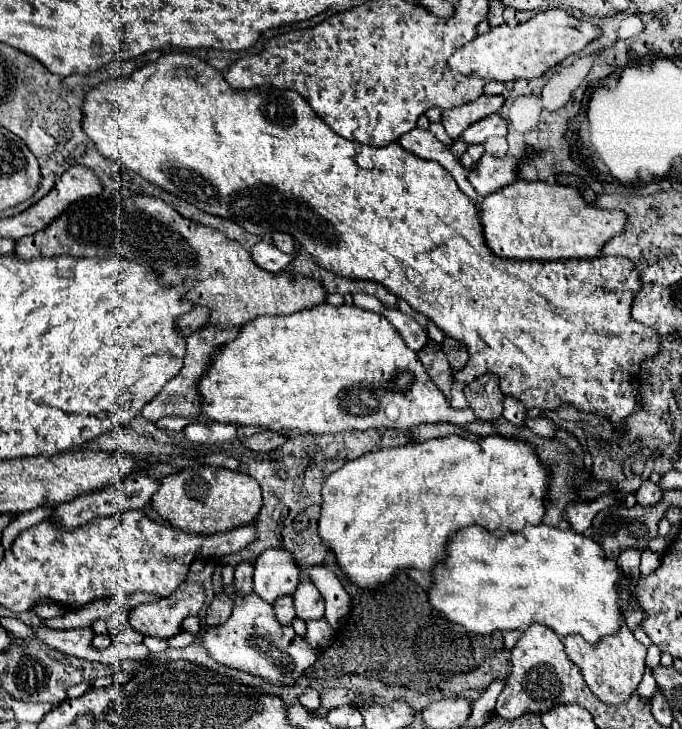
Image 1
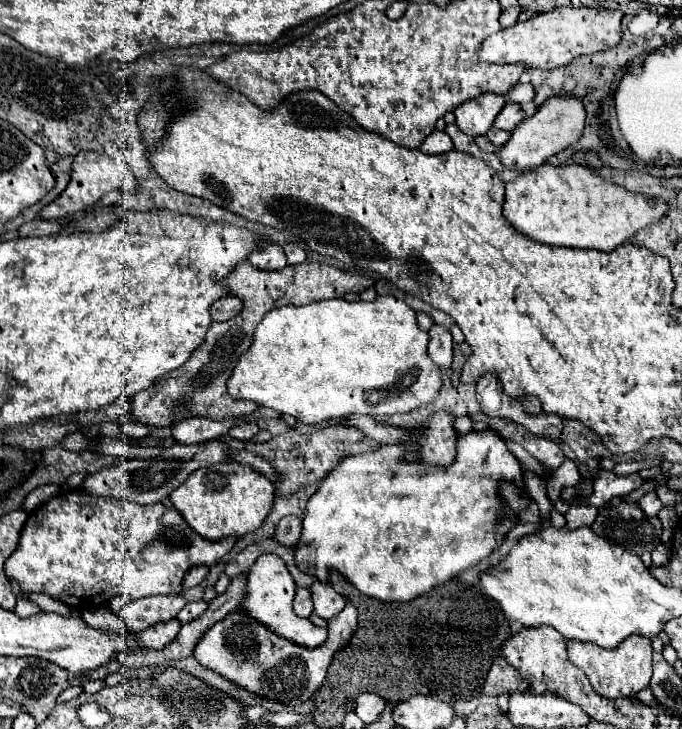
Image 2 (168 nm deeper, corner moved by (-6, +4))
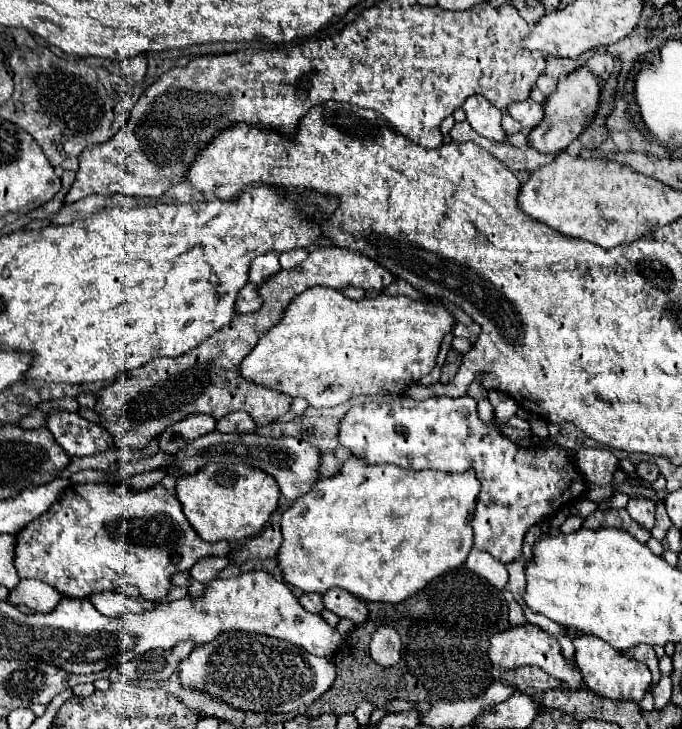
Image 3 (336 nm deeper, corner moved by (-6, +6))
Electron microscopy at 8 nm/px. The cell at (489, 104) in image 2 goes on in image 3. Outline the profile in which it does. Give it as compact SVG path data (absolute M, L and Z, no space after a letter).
M470 96L462 108L466 112L466 120L480 136L494 142L506 140L502 130L502 110L494 108L484 96Z

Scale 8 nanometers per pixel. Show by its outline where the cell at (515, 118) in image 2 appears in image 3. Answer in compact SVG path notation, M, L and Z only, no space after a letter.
M534 100L514 102L508 106L508 114L522 124L522 132L528 134L532 128L536 128L544 120L544 108L542 104L536 104Z

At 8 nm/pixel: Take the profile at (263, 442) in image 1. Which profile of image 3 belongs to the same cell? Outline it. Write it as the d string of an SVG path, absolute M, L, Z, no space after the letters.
M230 412L216 422L218 432L252 432L256 428L254 420L246 412Z

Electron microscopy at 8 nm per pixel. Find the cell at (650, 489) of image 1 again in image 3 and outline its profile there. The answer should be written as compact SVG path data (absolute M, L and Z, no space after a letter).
M632 498L626 506L632 520L636 520L640 526L652 530L654 526L654 504L646 498Z

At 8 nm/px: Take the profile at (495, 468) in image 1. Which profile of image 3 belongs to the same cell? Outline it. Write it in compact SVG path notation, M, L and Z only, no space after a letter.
M346 460L340 474L332 476L332 478L324 478L320 480L310 494L298 498L292 502L292 506L284 512L282 516L282 540L284 544L280 544L278 550L278 566L282 570L282 576L286 580L286 584L302 590L302 592L320 592L324 594L326 590L338 586L344 588L348 592L352 592L358 598L370 600L370 602L388 602L388 604L398 604L406 598L410 598L412 594L416 594L418 590L422 590L430 580L434 580L436 576L442 576L448 570L454 570L458 566L462 566L468 558L468 552L472 548L472 532L470 532L470 516L476 504L476 476L474 472L462 472L462 474L448 474L448 472L438 472L438 470L420 470L414 472L410 468L398 468L396 464L380 464L380 466L366 466L362 464L362 460Z

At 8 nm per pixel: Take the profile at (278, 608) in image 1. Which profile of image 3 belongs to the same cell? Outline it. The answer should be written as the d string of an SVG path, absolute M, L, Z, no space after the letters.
M304 592L304 594L300 596L300 604L302 604L308 612L322 612L322 610L324 610L322 596L318 596L318 594L308 594L308 592Z

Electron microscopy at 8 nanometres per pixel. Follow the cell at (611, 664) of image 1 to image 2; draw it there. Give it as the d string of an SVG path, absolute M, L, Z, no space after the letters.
M630 636L618 648L606 650L592 642L568 640L568 656L590 680L592 688L604 698L632 698L650 684L652 678L652 640L646 636Z

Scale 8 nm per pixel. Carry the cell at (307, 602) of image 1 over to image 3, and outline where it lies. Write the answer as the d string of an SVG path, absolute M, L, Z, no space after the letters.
M330 588L330 592L326 592L322 598L324 606L340 618L348 618L354 624L362 624L364 620L368 620L366 604L342 588Z

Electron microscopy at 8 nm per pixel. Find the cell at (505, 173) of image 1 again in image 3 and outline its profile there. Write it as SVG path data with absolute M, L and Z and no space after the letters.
M582 66L582 68L574 70L572 74L568 74L568 78L558 82L556 92L546 98L546 102L544 102L546 120L542 120L542 124L528 134L530 146L536 148L542 154L566 150L566 146L574 138L578 138L578 134L588 126L588 112L590 112L590 122L596 116L598 102L600 102L600 92L602 92L600 78L592 70Z

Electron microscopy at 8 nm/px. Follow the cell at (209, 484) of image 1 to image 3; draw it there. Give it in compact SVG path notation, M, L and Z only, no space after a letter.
M210 464L210 466L200 468L194 474L182 476L176 482L176 498L182 502L188 522L194 526L194 530L198 532L198 536L202 540L208 540L208 542L226 540L226 542L234 544L234 542L246 540L250 536L256 536L264 530L270 514L278 508L280 488L270 474L266 474L258 468L250 468L246 464Z

